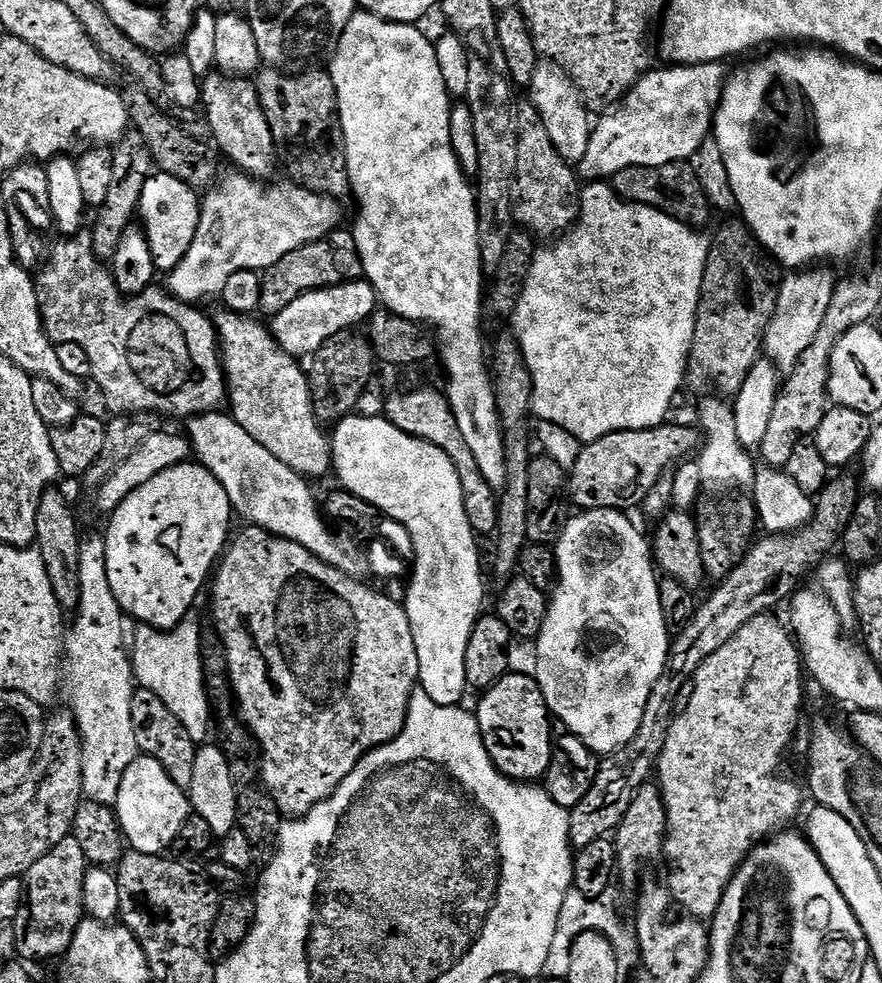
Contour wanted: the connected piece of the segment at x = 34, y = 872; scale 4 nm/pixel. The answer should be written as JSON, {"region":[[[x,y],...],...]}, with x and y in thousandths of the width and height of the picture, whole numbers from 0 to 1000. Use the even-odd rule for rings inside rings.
{"region":[[[85,849],[76,850],[70,857],[66,857],[66,861],[61,861],[61,865],[57,865],[57,869],[43,873],[43,877],[39,877],[39,881],[34,881],[31,891],[26,892],[27,918],[16,937],[19,974],[26,975],[28,978],[54,977],[58,973],[71,974],[92,936],[98,932],[94,922],[94,894],[98,893],[101,882],[98,869],[90,857],[86,856]]]}

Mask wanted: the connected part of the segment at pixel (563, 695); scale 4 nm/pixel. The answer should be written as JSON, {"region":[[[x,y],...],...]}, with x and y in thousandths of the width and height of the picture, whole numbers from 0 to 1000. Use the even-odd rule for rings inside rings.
{"region":[[[673,517],[659,520],[653,524],[645,528],[644,533],[637,539],[634,549],[628,554],[633,593],[624,606],[619,633],[615,637],[611,647],[605,652],[605,658],[608,658],[608,681],[605,681],[605,687],[608,693],[612,695],[612,701],[621,715],[622,725],[634,736],[636,732],[639,736],[636,738],[643,744],[651,746],[655,751],[660,751],[660,755],[670,765],[688,767],[690,765],[700,765],[705,759],[710,759],[710,755],[714,755],[714,751],[719,751],[719,747],[723,747],[723,743],[730,733],[730,727],[735,724],[735,715],[739,712],[741,698],[746,694],[746,690],[751,690],[753,680],[757,677],[760,640],[755,637],[755,629],[751,625],[748,590],[746,589],[746,579],[741,573],[736,546],[734,544],[730,546],[707,526],[711,524],[697,517]]]}

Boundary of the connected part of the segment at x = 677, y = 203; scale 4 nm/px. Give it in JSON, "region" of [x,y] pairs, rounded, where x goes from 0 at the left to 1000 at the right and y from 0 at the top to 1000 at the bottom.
{"region":[[[780,165],[756,167],[755,169],[719,169],[705,173],[693,180],[694,192],[715,208],[731,208],[745,212],[774,228],[782,228],[786,232],[797,233],[797,228],[807,220],[807,212],[803,209],[803,199],[789,180],[786,168]]]}

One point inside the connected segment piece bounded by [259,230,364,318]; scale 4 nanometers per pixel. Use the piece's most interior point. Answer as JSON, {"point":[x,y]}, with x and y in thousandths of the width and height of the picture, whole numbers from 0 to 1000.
{"point":[379,264]}

